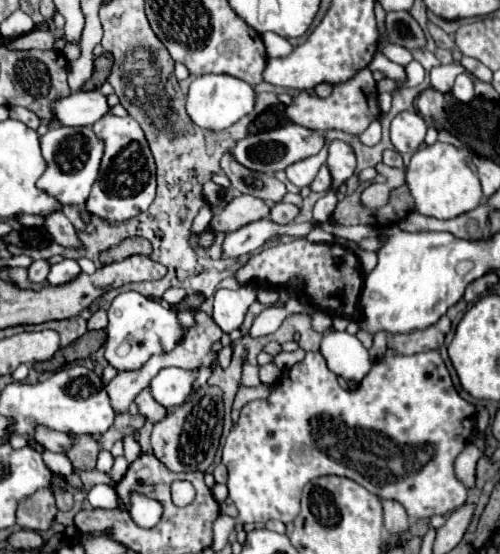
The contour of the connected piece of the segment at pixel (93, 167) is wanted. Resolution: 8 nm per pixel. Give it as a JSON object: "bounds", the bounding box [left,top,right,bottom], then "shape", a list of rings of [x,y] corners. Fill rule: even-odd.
{"bounds":[37,126,103,206],"shape":[[[51,126],[47,134],[41,136],[41,152],[47,168],[37,180],[37,188],[43,190],[47,196],[55,198],[61,206],[83,206],[99,174],[99,162],[103,156],[103,144],[95,138],[95,132],[89,126]]]}

